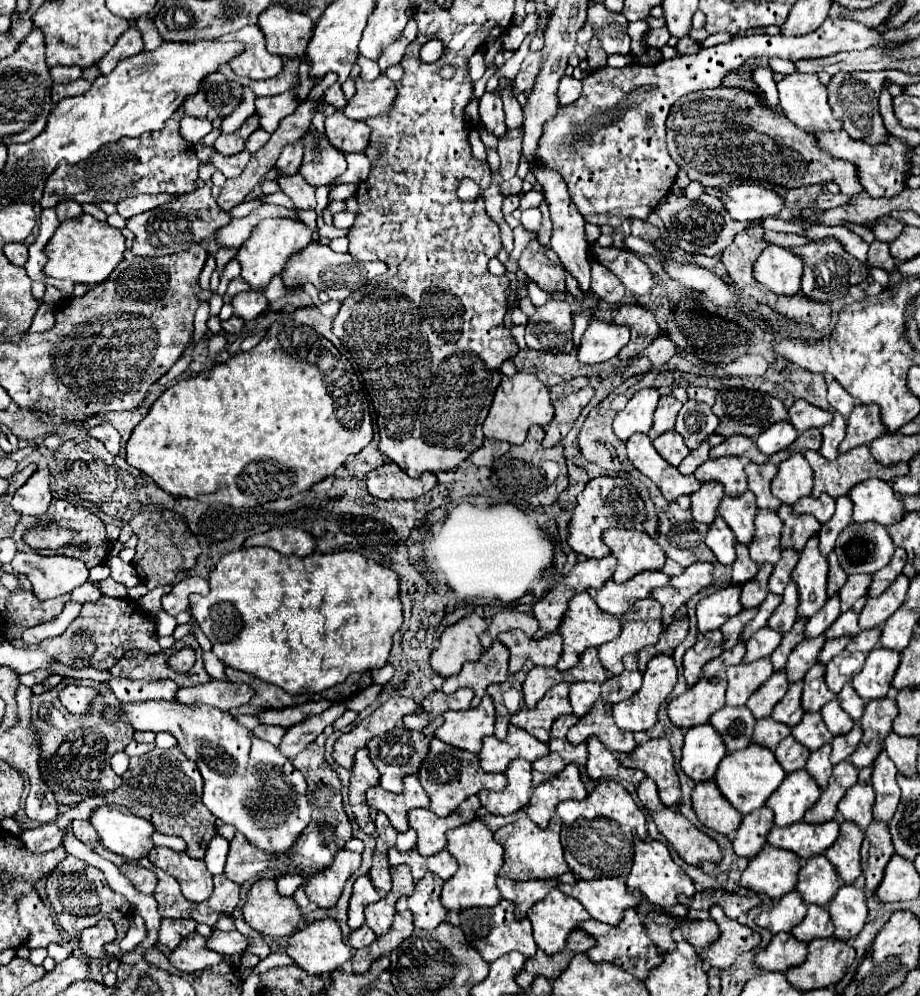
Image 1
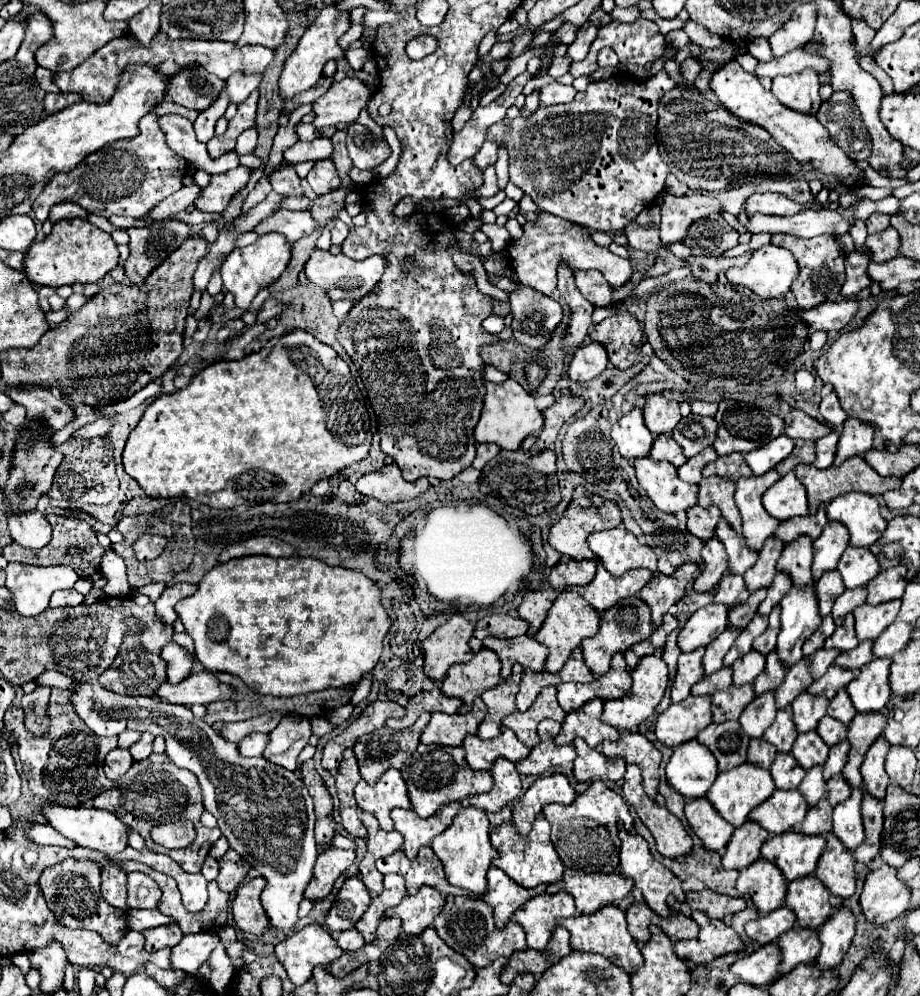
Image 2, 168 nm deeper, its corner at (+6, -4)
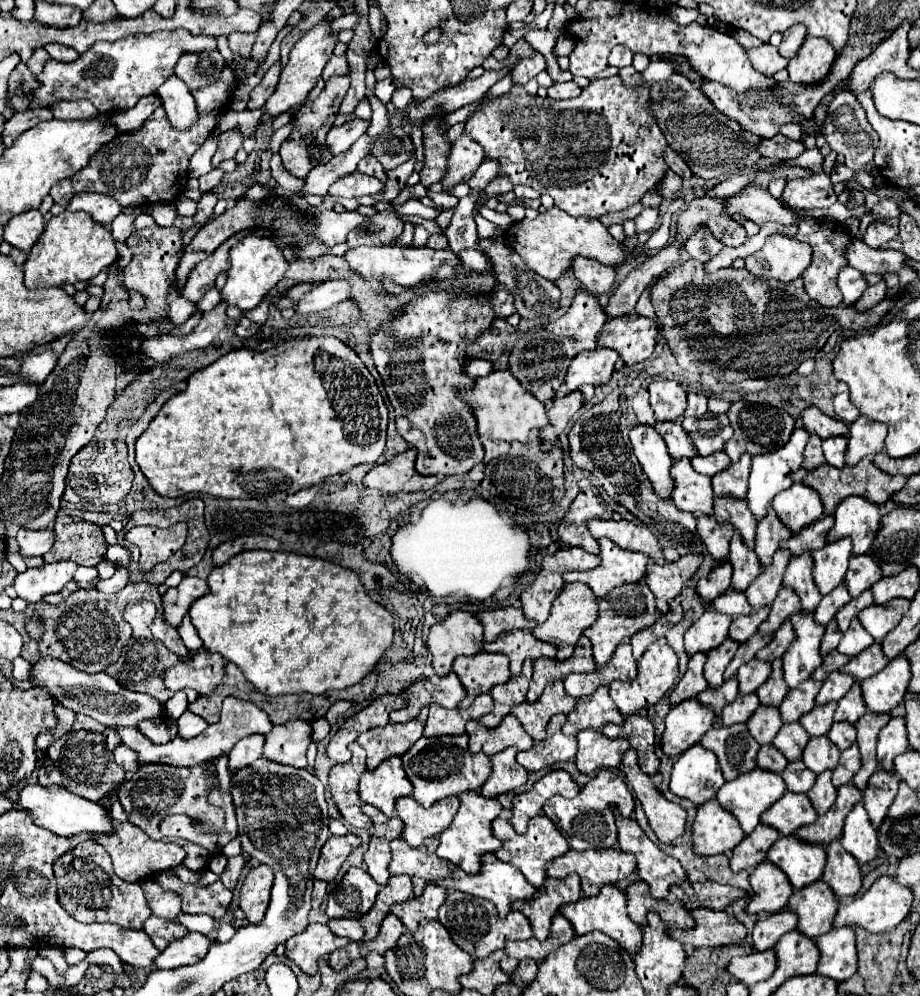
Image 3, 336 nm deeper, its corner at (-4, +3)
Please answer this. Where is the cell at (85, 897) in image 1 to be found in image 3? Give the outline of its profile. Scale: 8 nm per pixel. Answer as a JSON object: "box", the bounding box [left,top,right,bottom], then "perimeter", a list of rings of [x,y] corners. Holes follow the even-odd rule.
{"box":[53,839,151,929],"perimeter":[[[93,839],[79,843],[75,849],[59,857],[53,871],[57,879],[59,903],[81,923],[113,923],[125,929],[141,929],[145,919],[151,915],[145,905],[141,885],[121,881],[111,869],[109,853]]]}

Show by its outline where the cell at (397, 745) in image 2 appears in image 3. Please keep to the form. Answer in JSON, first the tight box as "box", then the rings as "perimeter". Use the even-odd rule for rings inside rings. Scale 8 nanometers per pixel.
{"box":[357,707,429,769],"perimeter":[[[423,707],[419,717],[407,723],[387,723],[385,727],[369,729],[363,733],[357,743],[367,751],[367,769],[375,769],[381,761],[407,753],[413,743],[423,735],[429,707]]]}

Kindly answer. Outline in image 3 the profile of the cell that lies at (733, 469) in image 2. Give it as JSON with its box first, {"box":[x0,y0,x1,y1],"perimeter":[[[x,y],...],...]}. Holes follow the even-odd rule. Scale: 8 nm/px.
{"box":[711,453,751,499],"perimeter":[[[743,453],[737,463],[731,463],[727,469],[713,475],[711,481],[715,495],[733,495],[743,499],[747,495],[749,467],[751,467],[751,455]]]}

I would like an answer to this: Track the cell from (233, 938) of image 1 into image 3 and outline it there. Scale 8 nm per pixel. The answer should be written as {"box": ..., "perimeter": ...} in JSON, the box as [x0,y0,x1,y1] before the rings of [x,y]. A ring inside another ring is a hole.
{"box":[155,933,211,969],"perimeter":[[[187,933],[183,939],[173,941],[161,955],[155,959],[159,969],[175,969],[183,965],[195,965],[201,961],[211,947],[211,939],[203,933]]]}

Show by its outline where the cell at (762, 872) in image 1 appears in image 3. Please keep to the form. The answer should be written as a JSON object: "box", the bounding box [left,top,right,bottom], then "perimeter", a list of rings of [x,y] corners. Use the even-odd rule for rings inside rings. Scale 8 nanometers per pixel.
{"box":[747,861,793,913],"perimeter":[[[763,861],[757,865],[749,877],[753,887],[753,901],[747,905],[749,913],[777,913],[787,907],[787,901],[793,893],[789,879],[777,865]]]}

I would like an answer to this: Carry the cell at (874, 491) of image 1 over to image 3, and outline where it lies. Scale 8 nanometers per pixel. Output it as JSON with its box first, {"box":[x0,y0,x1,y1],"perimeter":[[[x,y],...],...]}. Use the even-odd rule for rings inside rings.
{"box":[827,497,881,555],"perimeter":[[[845,497],[835,511],[835,525],[829,531],[827,541],[837,541],[841,537],[853,539],[853,555],[867,553],[873,545],[873,539],[881,527],[881,511],[877,503],[867,501],[865,497]]]}

